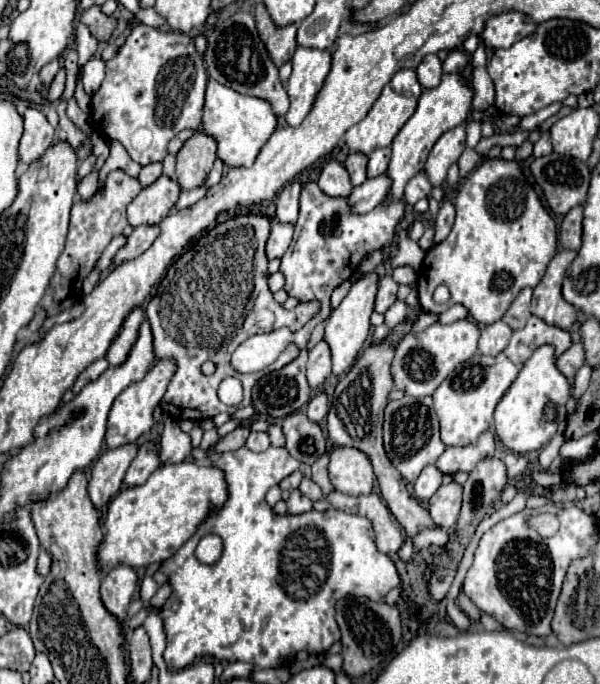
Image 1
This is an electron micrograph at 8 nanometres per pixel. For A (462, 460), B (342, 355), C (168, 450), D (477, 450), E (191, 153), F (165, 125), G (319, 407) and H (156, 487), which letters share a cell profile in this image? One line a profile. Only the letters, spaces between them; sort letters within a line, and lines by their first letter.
A D
B
C
E
F
G
H

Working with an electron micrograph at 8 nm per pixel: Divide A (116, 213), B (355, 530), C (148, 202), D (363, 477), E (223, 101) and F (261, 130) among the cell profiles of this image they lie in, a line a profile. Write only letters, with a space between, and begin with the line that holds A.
A
B
C
D
E F

